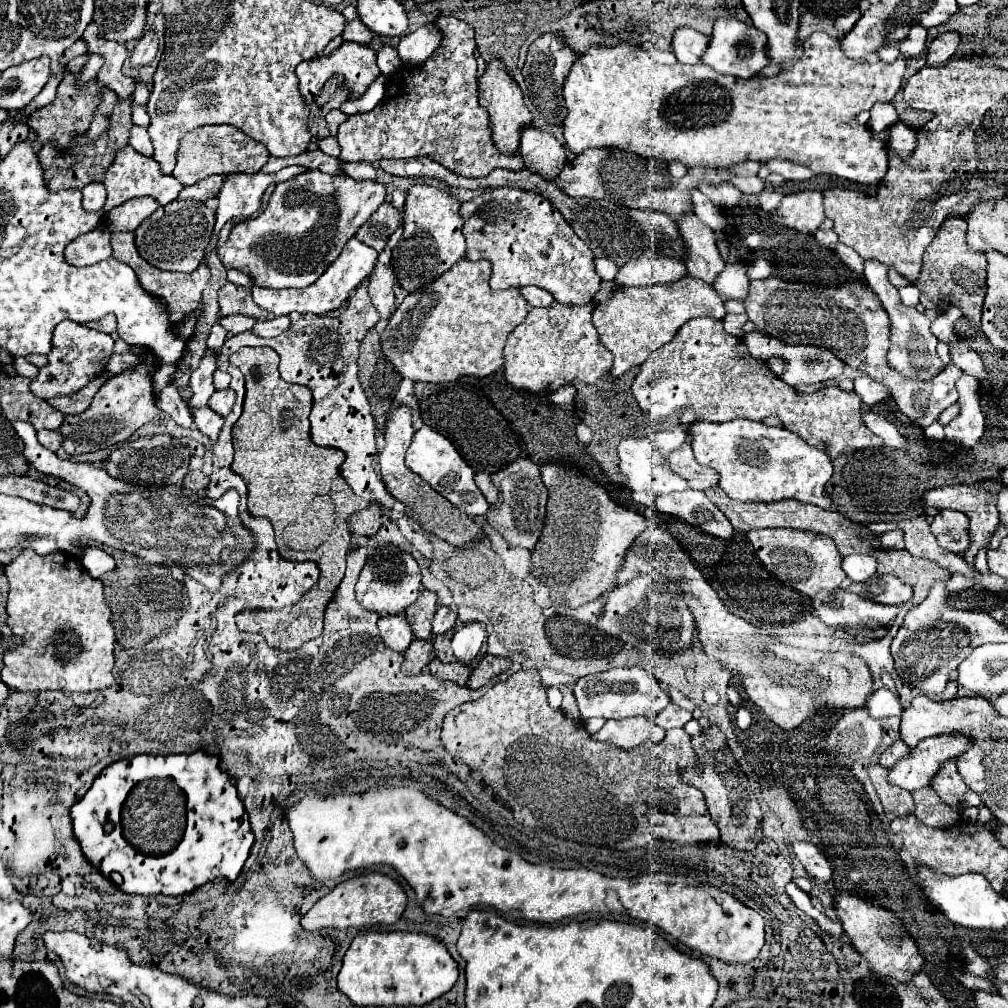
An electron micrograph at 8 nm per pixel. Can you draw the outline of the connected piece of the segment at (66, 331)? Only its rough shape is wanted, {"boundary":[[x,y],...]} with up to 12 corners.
{"boundary":[[76,322],[54,330],[34,396],[72,396],[114,352],[108,334]]}

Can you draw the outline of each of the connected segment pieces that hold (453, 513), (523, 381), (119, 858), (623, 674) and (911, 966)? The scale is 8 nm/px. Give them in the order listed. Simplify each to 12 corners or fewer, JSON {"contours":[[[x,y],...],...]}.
{"contours":[[[410,408],[388,412],[378,454],[386,490],[426,532],[462,548],[474,520],[404,464]],[[530,308],[504,378],[550,396],[580,380],[614,392],[612,352],[584,308]],[[168,756],[186,830],[162,856],[122,838],[122,790],[70,810],[92,866],[132,896],[234,882],[254,834],[218,756]],[[638,666],[574,684],[582,718],[654,718],[670,704]],[[846,892],[834,908],[874,972],[910,982],[918,946],[892,912]]]}

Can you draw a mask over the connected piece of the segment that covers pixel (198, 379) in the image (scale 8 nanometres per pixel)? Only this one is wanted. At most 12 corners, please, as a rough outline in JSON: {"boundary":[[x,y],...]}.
{"boundary":[[206,350],[192,372],[186,402],[190,412],[208,406],[216,392],[212,374],[216,356]]}

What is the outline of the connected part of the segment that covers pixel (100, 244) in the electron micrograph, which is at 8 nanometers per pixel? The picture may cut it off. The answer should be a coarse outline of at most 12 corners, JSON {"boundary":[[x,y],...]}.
{"boundary":[[96,226],[66,248],[74,266],[112,256],[110,232]]}

